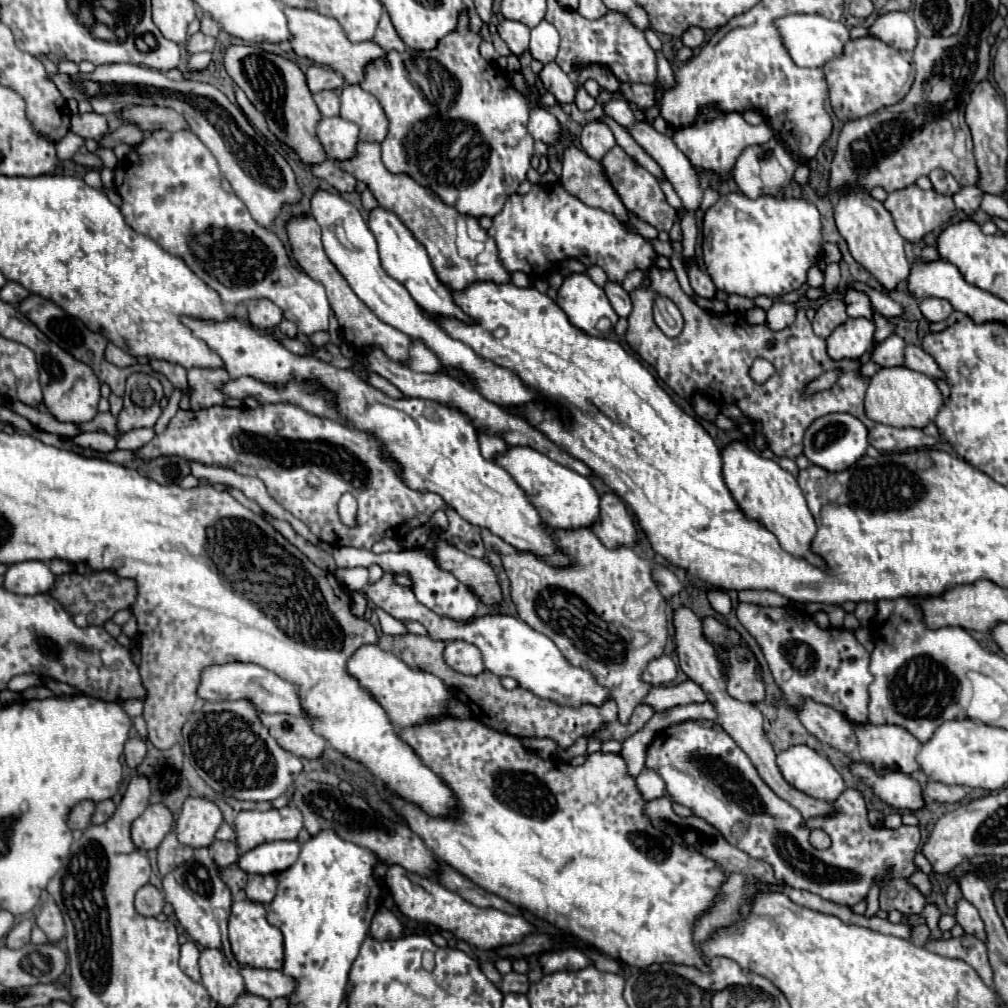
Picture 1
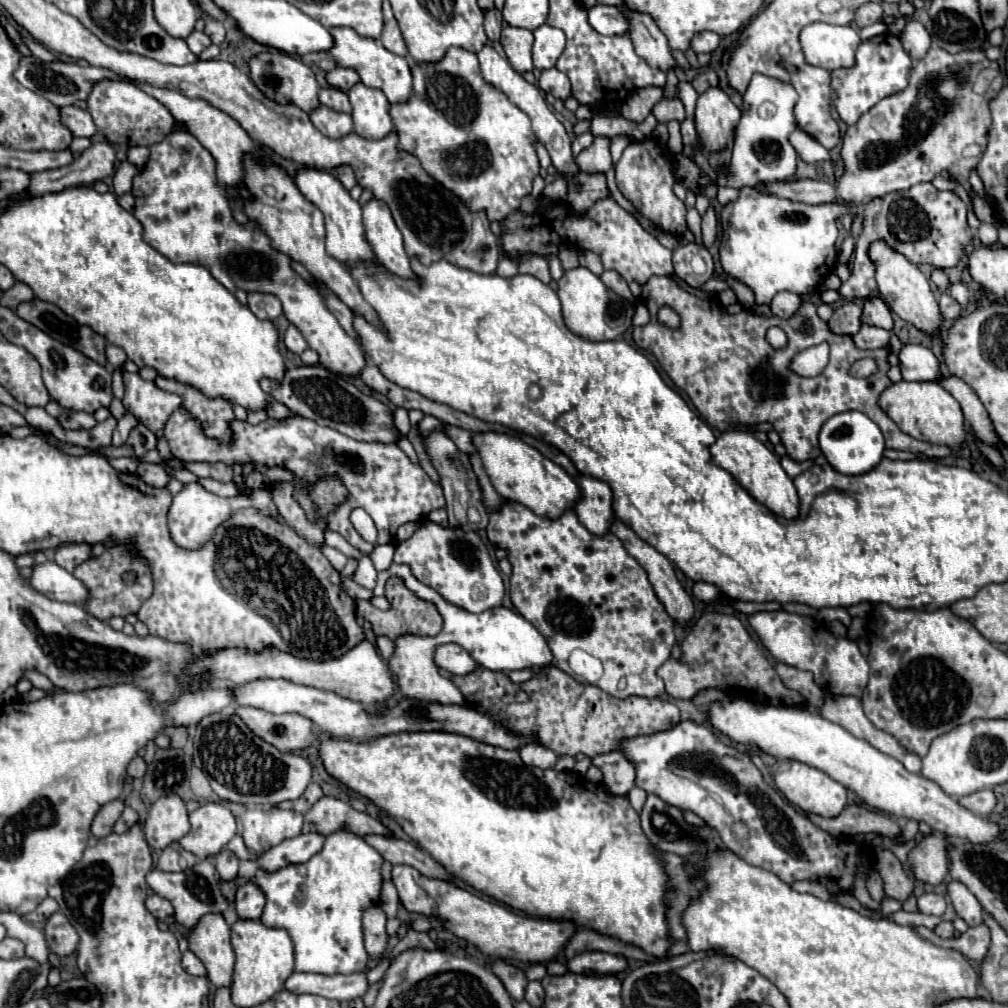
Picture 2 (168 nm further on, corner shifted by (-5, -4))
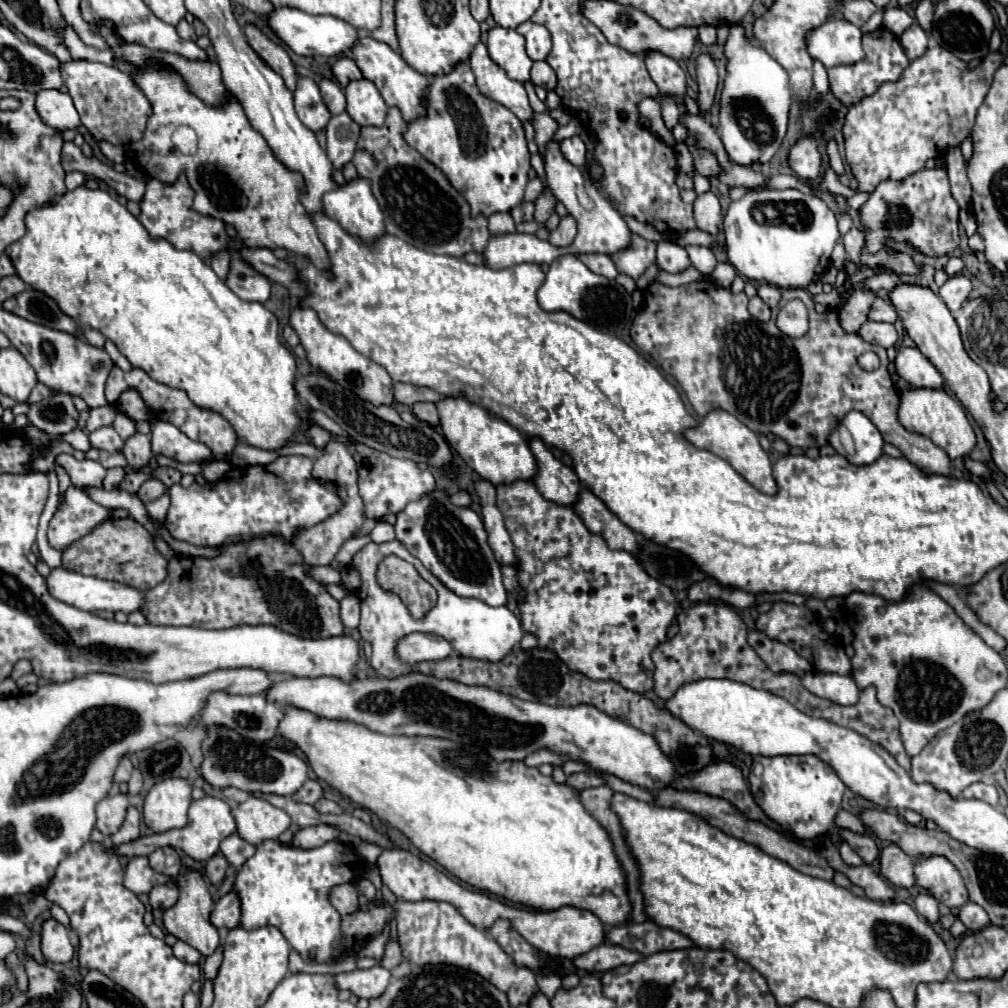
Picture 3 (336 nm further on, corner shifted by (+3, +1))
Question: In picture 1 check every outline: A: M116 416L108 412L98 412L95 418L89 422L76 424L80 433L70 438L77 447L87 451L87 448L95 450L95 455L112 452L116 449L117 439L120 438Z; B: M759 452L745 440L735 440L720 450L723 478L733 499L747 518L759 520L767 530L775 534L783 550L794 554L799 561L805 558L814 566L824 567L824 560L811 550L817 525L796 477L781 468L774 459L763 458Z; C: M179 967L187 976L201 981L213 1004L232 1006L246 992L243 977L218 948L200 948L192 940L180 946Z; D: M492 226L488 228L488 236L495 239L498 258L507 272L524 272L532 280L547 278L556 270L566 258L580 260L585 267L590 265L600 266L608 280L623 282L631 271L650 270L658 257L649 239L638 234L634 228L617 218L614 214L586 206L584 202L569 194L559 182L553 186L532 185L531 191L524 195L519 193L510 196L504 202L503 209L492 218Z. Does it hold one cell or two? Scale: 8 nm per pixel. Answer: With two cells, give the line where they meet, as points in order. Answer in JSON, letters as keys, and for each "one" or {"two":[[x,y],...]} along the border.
{"A":{"two":[[80,431],[100,430],[109,433],[116,439]]},"B":"one","C":{"two":[[201,948],[198,956],[200,980]]},"D":"one"}

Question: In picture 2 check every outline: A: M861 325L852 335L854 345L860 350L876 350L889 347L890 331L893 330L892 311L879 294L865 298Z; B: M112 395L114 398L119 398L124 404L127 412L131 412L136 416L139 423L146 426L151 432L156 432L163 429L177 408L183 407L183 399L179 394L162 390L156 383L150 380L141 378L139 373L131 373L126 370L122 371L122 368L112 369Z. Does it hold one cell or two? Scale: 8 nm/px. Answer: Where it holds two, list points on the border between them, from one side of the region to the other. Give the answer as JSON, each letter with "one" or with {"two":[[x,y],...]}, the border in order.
{"A":{"two":[[861,324],[877,325],[889,331]]},"B":{"two":[[123,371],[122,381],[125,391],[120,398]]}}

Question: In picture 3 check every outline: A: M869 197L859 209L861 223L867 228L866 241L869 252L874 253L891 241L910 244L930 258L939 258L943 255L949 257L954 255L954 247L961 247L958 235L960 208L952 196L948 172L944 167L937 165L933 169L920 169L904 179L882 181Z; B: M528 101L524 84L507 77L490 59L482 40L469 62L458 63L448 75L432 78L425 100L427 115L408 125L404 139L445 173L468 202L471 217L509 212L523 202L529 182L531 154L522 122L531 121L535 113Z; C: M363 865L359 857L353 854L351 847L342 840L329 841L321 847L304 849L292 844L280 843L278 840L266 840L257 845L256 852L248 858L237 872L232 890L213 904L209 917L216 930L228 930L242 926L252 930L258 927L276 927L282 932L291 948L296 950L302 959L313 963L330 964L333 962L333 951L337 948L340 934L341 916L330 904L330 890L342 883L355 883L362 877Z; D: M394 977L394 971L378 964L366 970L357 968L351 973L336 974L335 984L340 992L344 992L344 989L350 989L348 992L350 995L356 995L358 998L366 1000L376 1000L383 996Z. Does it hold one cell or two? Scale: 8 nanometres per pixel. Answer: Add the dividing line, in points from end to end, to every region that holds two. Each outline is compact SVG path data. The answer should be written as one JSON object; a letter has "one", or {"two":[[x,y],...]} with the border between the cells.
{"A":"one","B":{"two":[[469,62],[477,88],[484,95],[505,106],[521,122]]},"C":{"two":[[231,891],[239,900],[240,925]]},"D":"one"}

